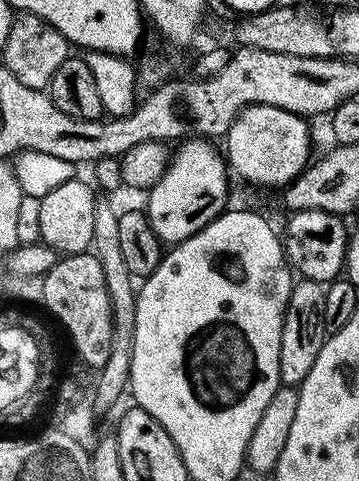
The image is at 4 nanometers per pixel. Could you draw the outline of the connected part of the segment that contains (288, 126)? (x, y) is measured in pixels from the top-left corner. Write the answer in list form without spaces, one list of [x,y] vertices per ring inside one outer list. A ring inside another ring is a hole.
[[[248,105],[236,115],[226,137],[226,163],[229,169],[244,179],[241,181],[252,186],[273,184],[277,190],[287,188],[292,181],[298,179],[314,156],[312,132],[308,124],[305,117],[296,116],[281,107]]]

